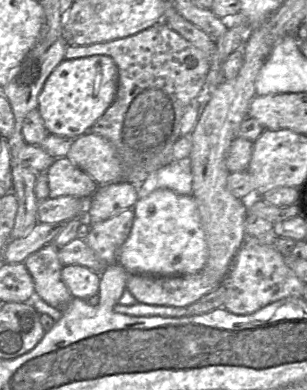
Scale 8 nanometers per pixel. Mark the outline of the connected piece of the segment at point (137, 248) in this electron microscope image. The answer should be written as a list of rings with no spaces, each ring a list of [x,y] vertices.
[[[157,189],[148,196],[139,198],[133,211],[135,217],[130,234],[120,247],[118,254],[118,264],[129,273],[174,276],[194,274],[204,269],[208,258],[208,246],[192,194],[180,195],[169,189]]]

